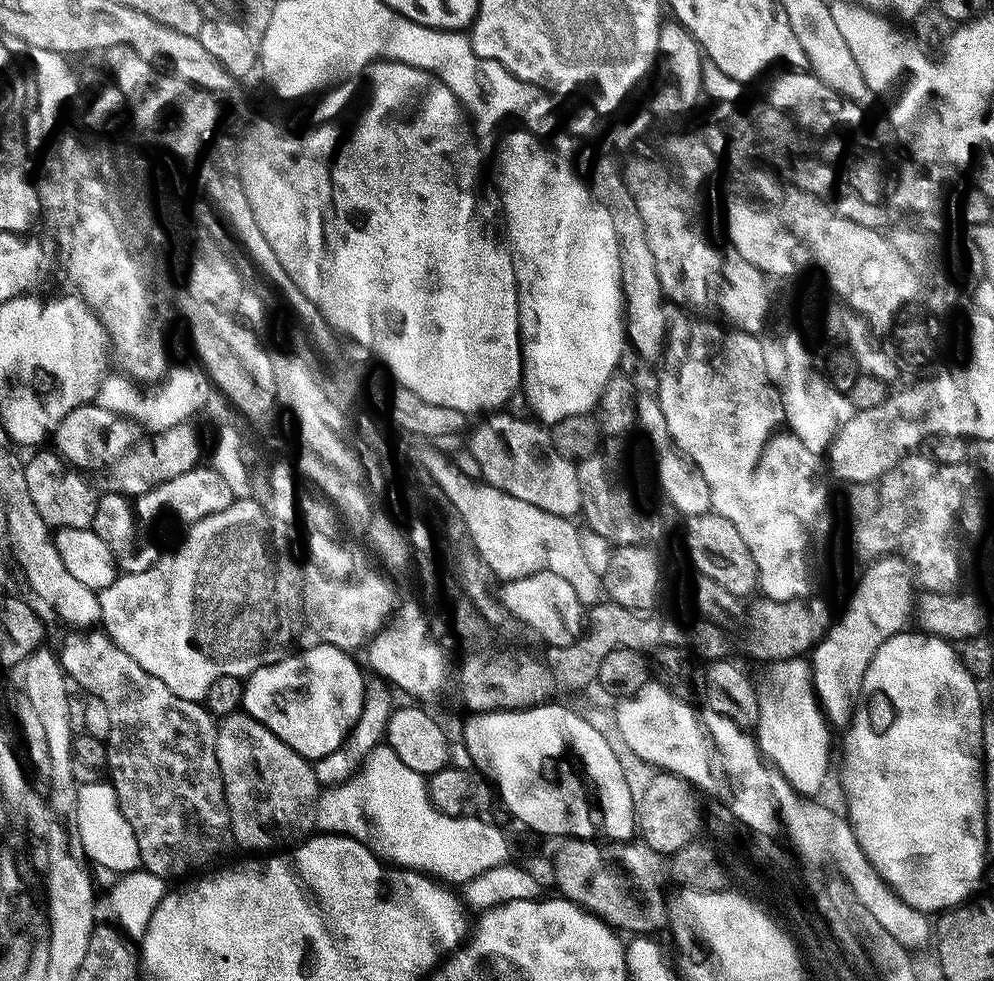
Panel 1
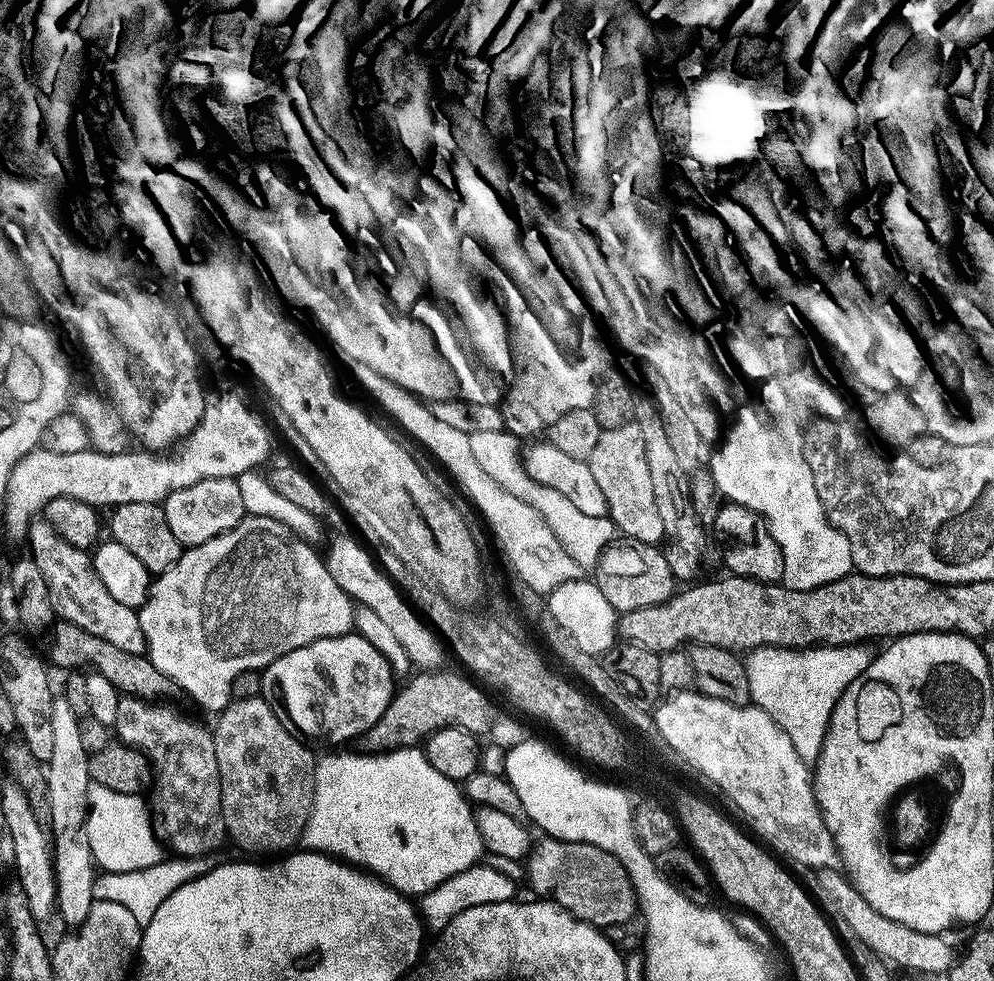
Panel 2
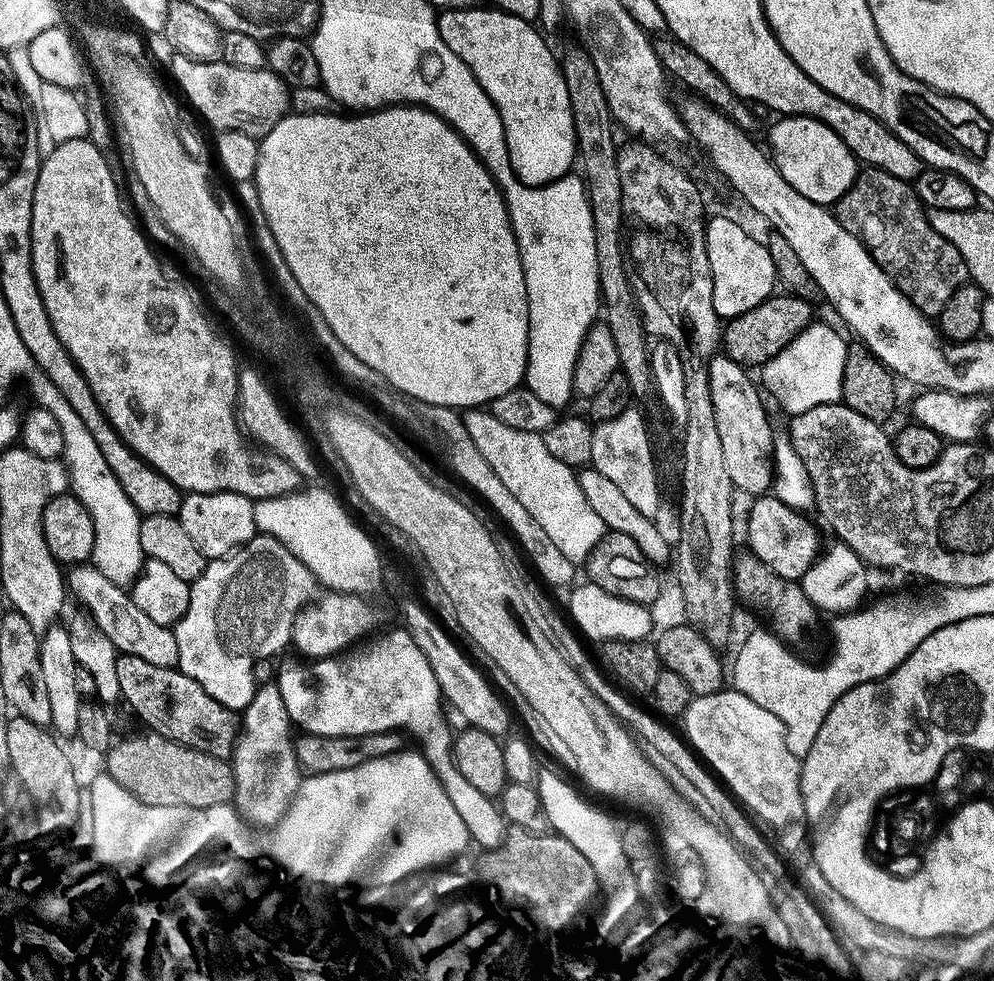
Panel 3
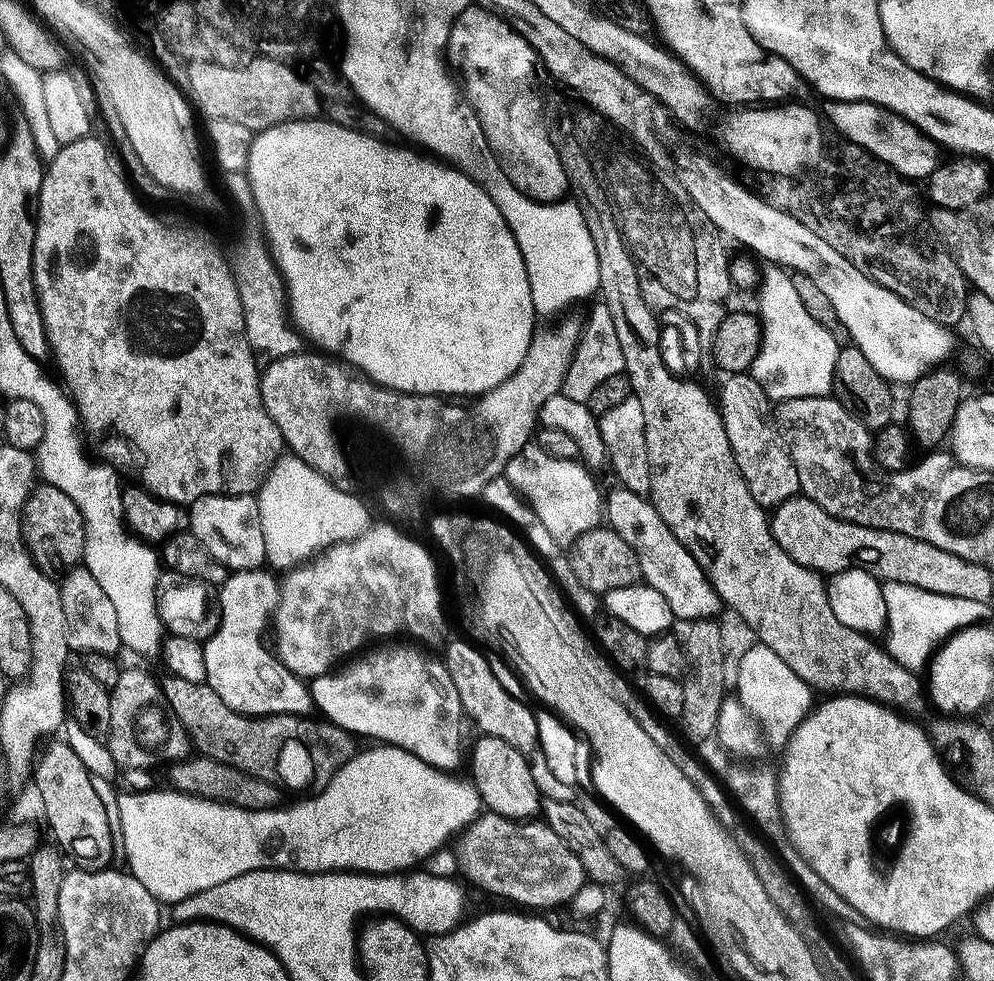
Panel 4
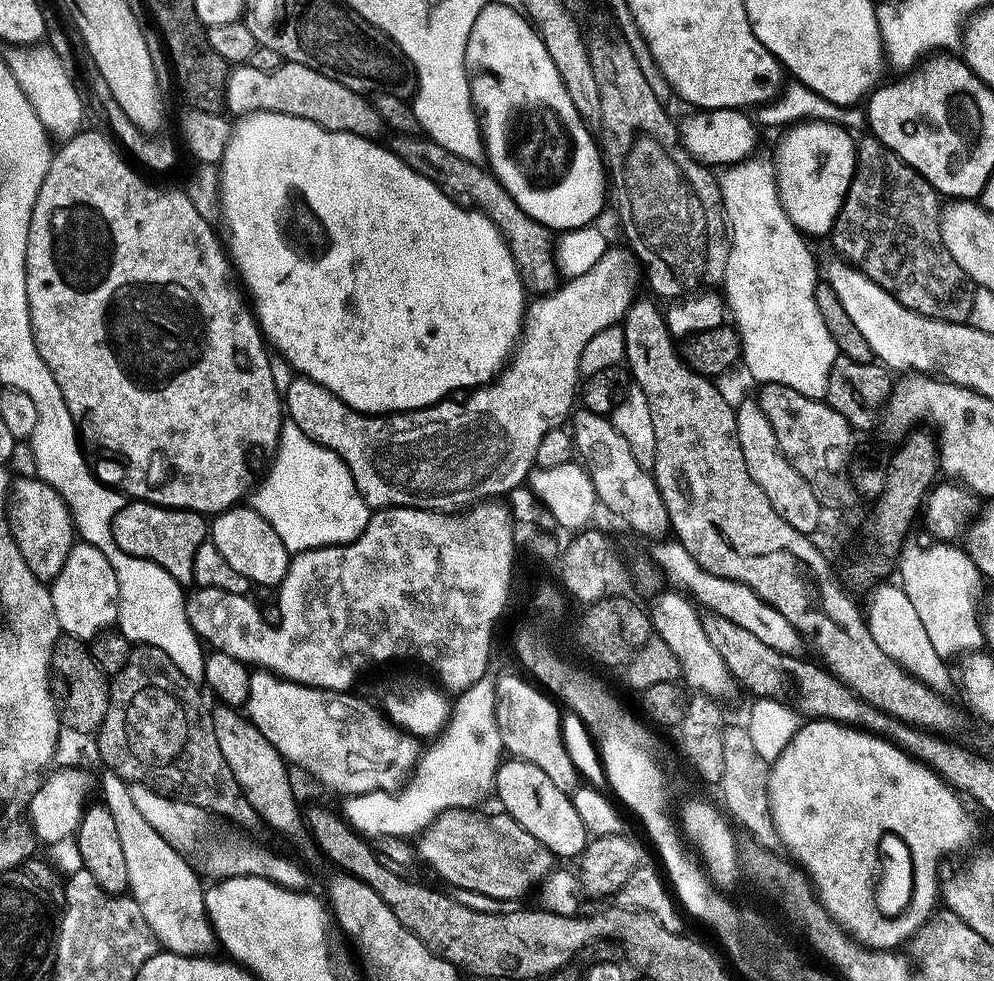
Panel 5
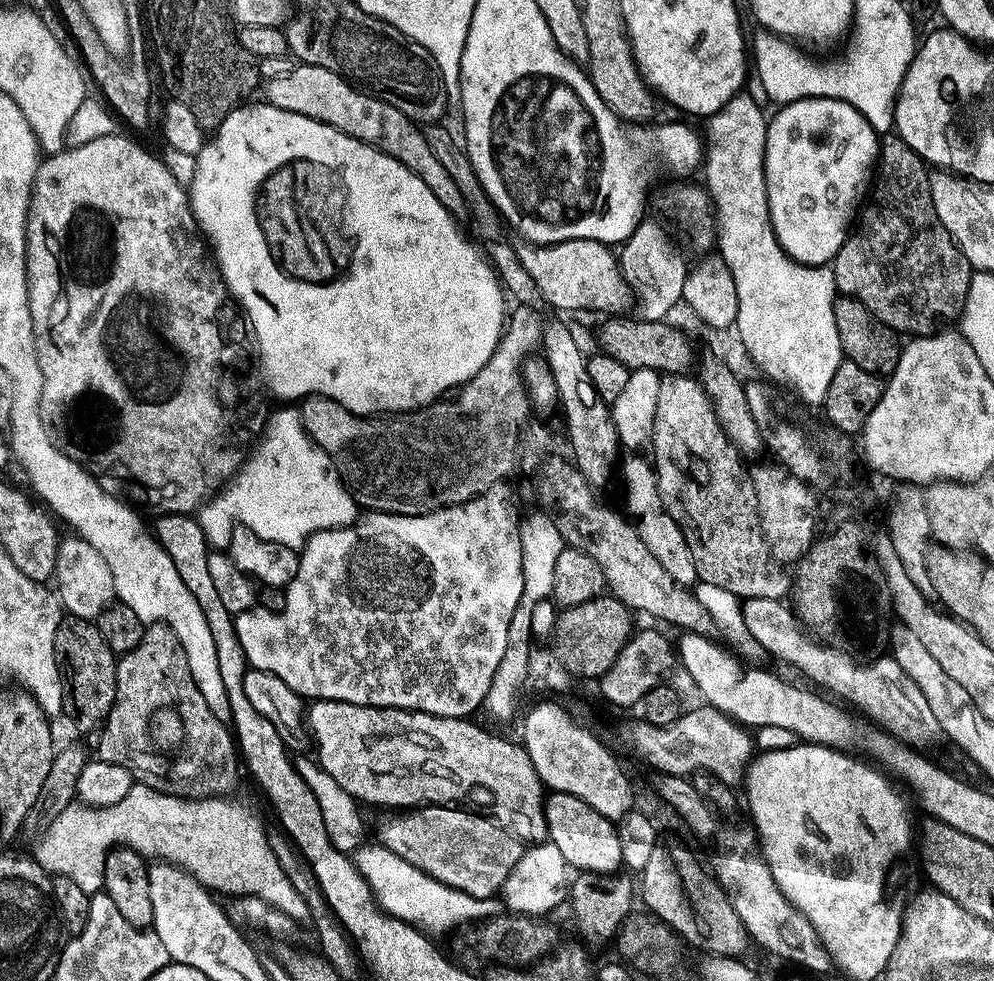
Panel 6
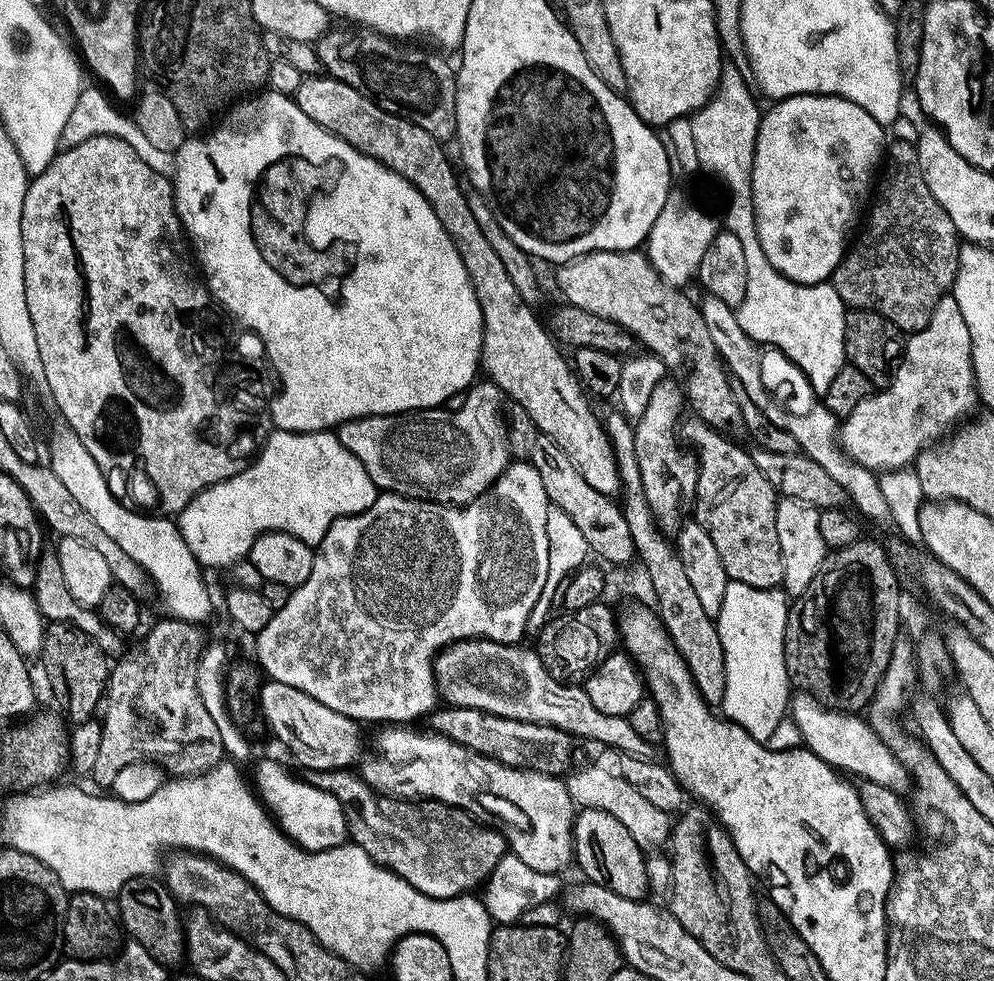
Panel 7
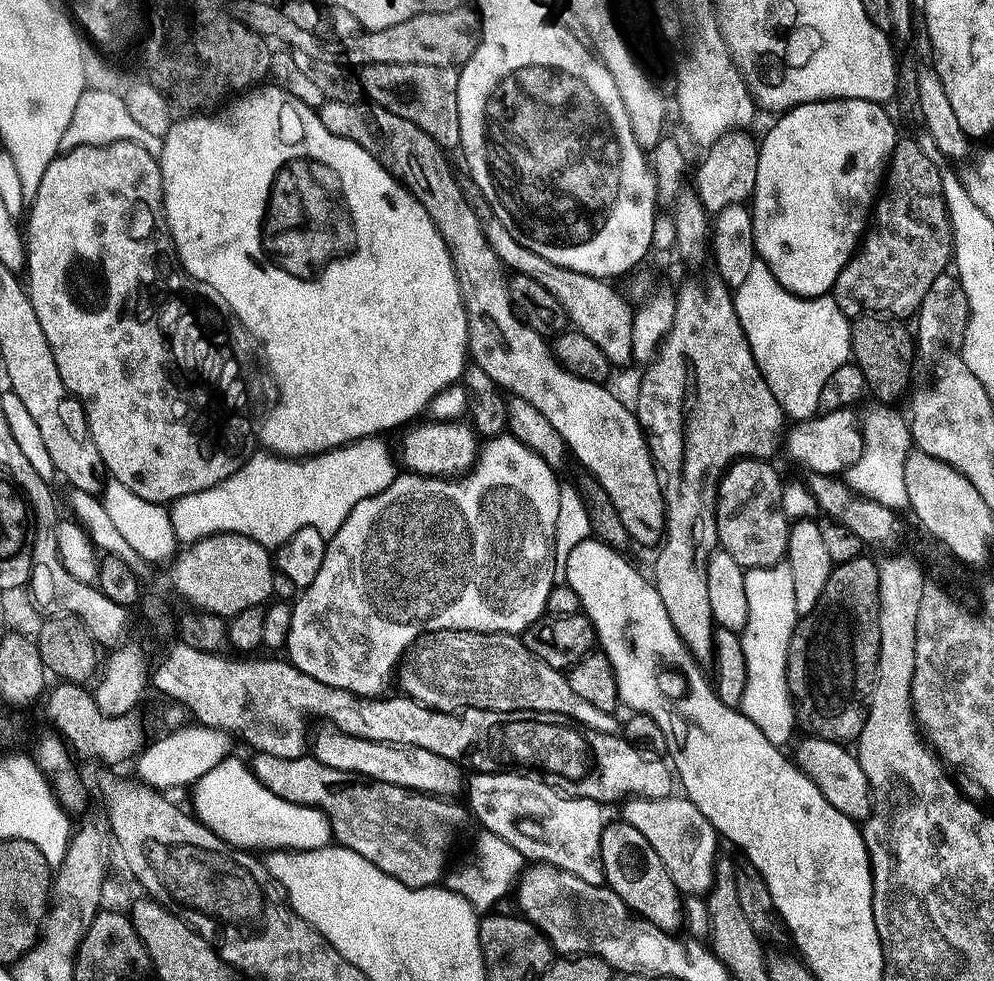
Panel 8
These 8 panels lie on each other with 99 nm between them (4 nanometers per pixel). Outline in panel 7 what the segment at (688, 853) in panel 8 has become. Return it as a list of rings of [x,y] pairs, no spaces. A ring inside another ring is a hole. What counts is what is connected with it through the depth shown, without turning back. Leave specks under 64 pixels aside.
[[[588,768],[585,772],[574,772],[567,777],[566,785],[575,805],[581,809],[602,810],[618,818],[618,822],[622,822],[622,826],[626,826],[626,830],[634,834],[634,842],[638,842],[645,850],[660,848],[668,839],[670,841],[673,839],[673,817],[669,813],[658,810],[658,806],[646,802],[646,798],[642,798],[642,794],[638,794],[636,787],[625,780],[623,775],[616,773],[615,776],[604,768]]]

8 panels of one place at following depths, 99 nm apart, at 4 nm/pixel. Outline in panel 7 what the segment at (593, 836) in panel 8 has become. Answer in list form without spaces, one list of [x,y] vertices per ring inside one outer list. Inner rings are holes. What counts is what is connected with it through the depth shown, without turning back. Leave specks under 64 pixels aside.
[[[386,726],[379,732],[378,754],[361,763],[360,776],[381,795],[413,802],[436,800],[469,812],[499,828],[511,853],[535,872],[558,876],[575,863],[578,808],[559,777],[508,767],[430,730],[416,732],[410,726]]]

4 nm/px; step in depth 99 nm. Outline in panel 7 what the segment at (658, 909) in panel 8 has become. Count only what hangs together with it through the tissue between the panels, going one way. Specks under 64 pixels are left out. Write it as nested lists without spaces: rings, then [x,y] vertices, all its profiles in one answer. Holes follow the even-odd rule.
[[[593,808],[583,809],[577,815],[575,821],[575,863],[588,875],[585,877],[591,883],[601,884],[602,887],[608,888],[614,894],[627,900],[643,901],[645,899],[644,887],[648,884],[648,860],[644,856],[647,856],[645,849],[641,848],[638,842],[634,842],[634,834],[630,834],[630,830],[626,830],[626,826],[622,826],[622,822],[618,822],[618,818]]]

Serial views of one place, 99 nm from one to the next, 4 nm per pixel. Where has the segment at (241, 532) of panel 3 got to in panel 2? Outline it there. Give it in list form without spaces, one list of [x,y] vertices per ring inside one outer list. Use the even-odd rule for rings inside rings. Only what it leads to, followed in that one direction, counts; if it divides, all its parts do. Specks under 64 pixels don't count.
[[[239,479],[203,480],[198,486],[183,488],[173,492],[162,505],[166,522],[174,530],[174,538],[184,545],[185,549],[197,548],[230,530],[234,530],[246,517],[245,489]]]

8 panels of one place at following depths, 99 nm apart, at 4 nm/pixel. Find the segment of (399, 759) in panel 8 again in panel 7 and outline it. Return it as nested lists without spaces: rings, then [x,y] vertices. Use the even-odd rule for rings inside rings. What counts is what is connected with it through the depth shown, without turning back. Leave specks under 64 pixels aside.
[[[267,681],[265,685],[258,694],[262,712],[277,738],[307,773],[347,771],[355,761],[356,764],[361,759],[362,740],[359,734],[362,728],[357,721],[338,714],[317,699],[285,683]]]

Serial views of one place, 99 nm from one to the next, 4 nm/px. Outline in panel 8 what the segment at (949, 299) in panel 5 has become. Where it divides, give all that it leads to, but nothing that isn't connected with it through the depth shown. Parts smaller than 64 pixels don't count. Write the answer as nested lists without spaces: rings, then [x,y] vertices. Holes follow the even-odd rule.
[[[901,139],[890,157],[886,169],[886,183],[882,195],[874,205],[870,227],[850,263],[844,267],[830,296],[842,314],[859,318],[869,314],[907,321],[920,311],[926,294],[938,278],[942,278],[953,267],[956,239],[953,236],[952,218],[948,215],[948,204],[944,201],[944,176],[940,168],[924,153],[920,144]]]

